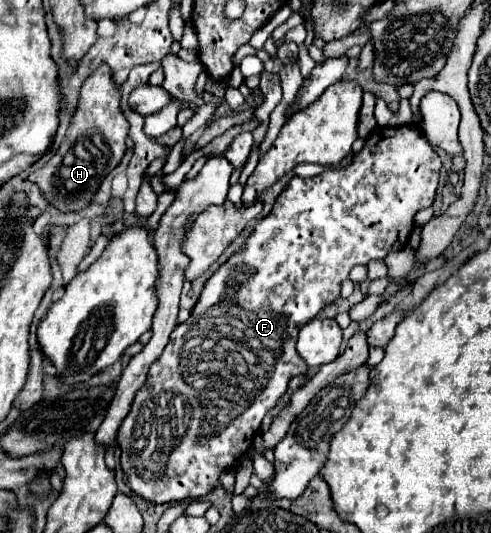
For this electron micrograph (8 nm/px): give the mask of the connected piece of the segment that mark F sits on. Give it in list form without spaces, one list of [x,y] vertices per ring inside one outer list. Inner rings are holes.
[[[400,125],[400,127],[376,127],[372,131],[372,135],[368,137],[368,141],[364,143],[362,151],[354,155],[352,165],[332,171],[326,169],[324,173],[316,175],[316,177],[294,177],[290,181],[290,185],[280,193],[278,201],[274,203],[272,211],[268,217],[264,217],[262,221],[256,223],[254,233],[248,237],[244,249],[240,249],[238,253],[234,253],[204,285],[202,295],[192,311],[192,315],[188,317],[186,323],[180,323],[170,337],[170,343],[166,345],[164,353],[160,355],[158,361],[154,361],[150,365],[148,371],[148,379],[144,383],[144,387],[136,393],[136,399],[132,403],[132,411],[128,413],[128,417],[124,419],[124,423],[120,425],[120,433],[118,433],[118,445],[122,443],[122,469],[126,475],[126,485],[140,497],[152,501],[152,503],[172,503],[172,501],[184,501],[184,499],[198,499],[204,497],[212,487],[218,487],[218,477],[230,469],[232,465],[238,463],[238,459],[248,451],[252,437],[256,435],[256,431],[260,429],[260,423],[264,419],[264,415],[276,405],[276,401],[284,395],[288,381],[296,375],[306,373],[308,365],[304,363],[304,359],[296,353],[296,339],[298,339],[298,331],[302,329],[302,325],[306,325],[308,321],[312,321],[328,303],[338,299],[340,293],[340,283],[342,279],[348,277],[350,269],[354,265],[368,265],[372,259],[384,259],[390,251],[398,251],[404,245],[408,245],[408,237],[410,231],[414,227],[414,215],[424,209],[430,207],[436,195],[436,187],[438,187],[438,173],[440,173],[440,157],[438,153],[432,149],[432,145],[424,139],[424,135],[420,133],[420,129],[416,125]],[[202,421],[210,423],[210,431],[204,431]]]

